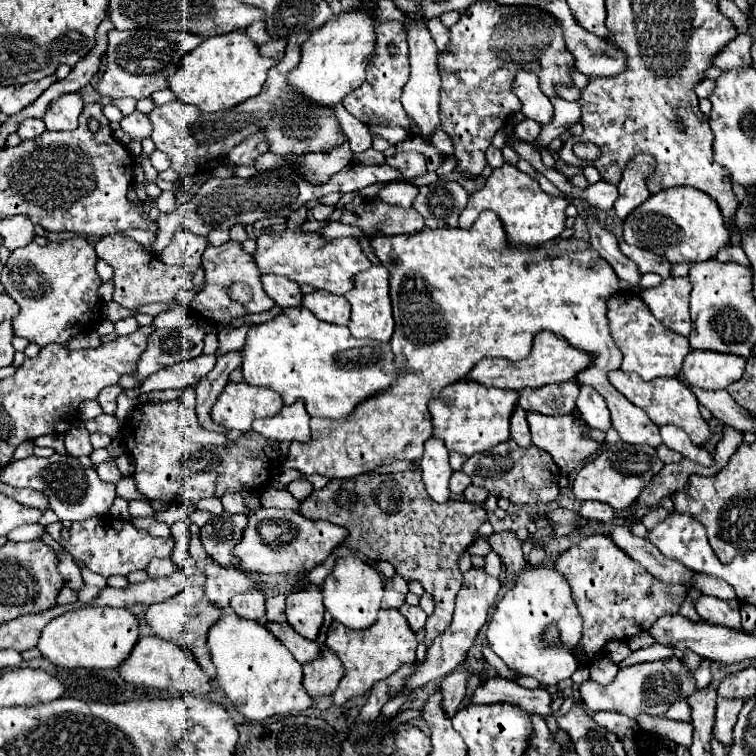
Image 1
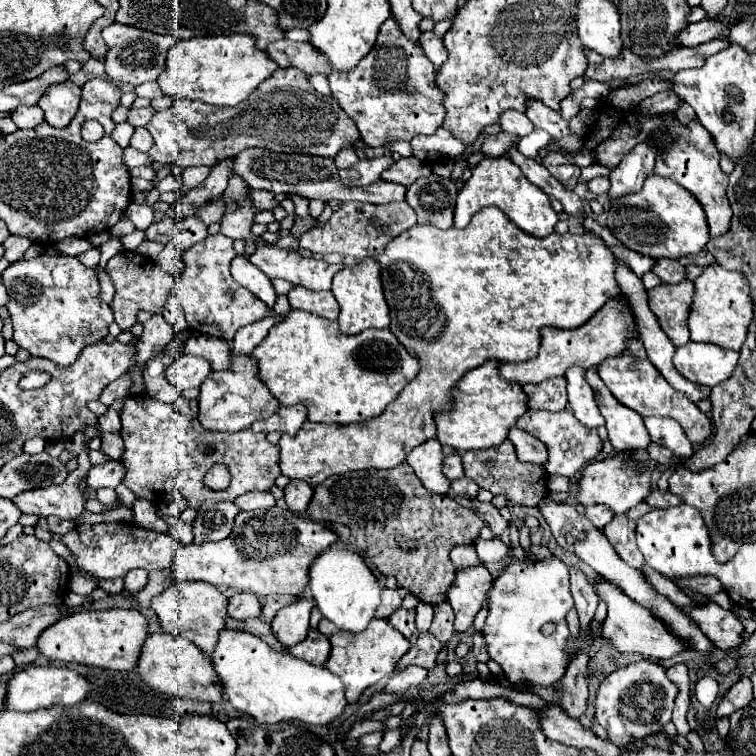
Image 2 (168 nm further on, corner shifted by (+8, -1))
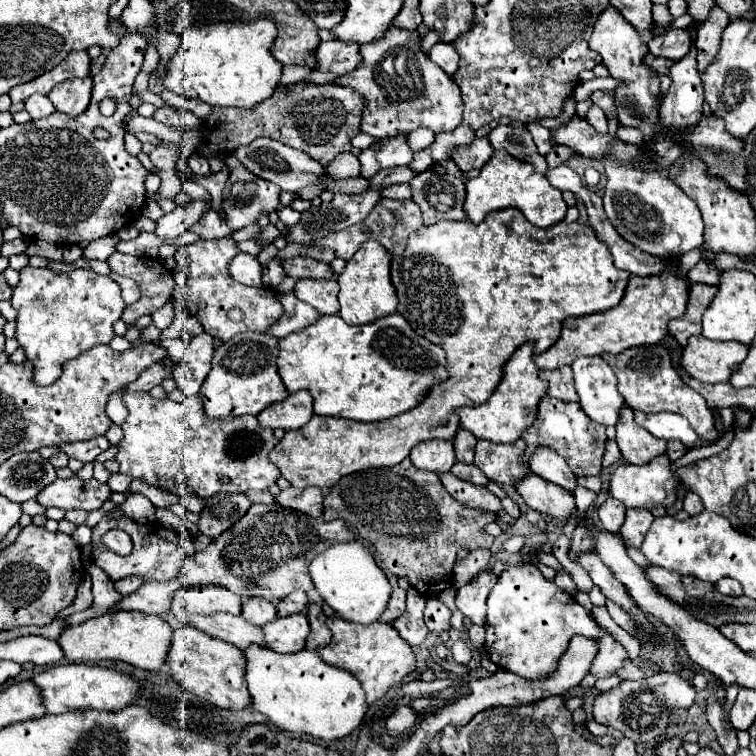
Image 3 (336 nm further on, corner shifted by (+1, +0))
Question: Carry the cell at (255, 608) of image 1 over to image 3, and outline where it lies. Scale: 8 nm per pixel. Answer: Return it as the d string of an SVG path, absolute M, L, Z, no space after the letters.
M255 597L255 599L245 599L243 601L243 613L241 615L249 623L261 627L261 625L265 625L265 623L269 623L269 621L273 621L277 617L277 609L275 609L275 605L271 601Z

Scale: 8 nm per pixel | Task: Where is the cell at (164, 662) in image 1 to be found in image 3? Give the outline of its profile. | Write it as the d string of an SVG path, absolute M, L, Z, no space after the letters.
M181 627L173 631L173 647L167 659L175 679L187 691L215 703L221 709L245 709L251 705L251 695L245 681L245 655L239 647L221 639L209 637L193 627Z

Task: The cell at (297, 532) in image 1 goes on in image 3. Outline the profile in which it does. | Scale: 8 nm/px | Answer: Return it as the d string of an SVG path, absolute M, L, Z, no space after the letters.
M251 505L245 517L239 519L231 529L223 531L223 535L215 537L207 549L187 557L177 579L143 583L135 593L117 601L113 609L137 609L143 613L163 615L171 609L171 599L179 589L199 585L217 585L231 589L241 597L265 597L273 603L279 603L295 589L313 589L309 563L329 545L341 541L351 541L351 531L341 519L323 521L279 505Z

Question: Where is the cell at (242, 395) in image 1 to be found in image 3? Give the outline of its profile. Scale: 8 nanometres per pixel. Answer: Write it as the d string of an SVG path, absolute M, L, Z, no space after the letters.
M245 331L225 341L215 349L211 371L199 391L205 413L209 417L239 417L239 415L259 415L263 407L287 397L287 389L277 373L279 339L269 333Z

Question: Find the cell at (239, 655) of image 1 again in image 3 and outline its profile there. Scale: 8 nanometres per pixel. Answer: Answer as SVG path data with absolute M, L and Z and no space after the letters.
M251 645L245 649L245 659L245 679L253 697L253 709L267 715L283 731L337 741L351 735L369 709L361 683L349 671L323 663L315 651L303 649L293 655L281 655L263 645Z

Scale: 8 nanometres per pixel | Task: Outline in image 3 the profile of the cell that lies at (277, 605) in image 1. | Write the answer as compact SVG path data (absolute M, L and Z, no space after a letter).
M293 591L291 595L287 595L287 599L279 601L277 605L277 615L279 617L289 617L289 615L295 615L295 613L305 613L305 607L307 607L307 595L305 591Z

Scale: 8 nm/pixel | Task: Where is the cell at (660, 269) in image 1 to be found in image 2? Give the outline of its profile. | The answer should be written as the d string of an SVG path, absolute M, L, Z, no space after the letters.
M656 258L652 272L664 282L664 284L676 284L684 280L684 268L678 260L668 260L668 258Z

